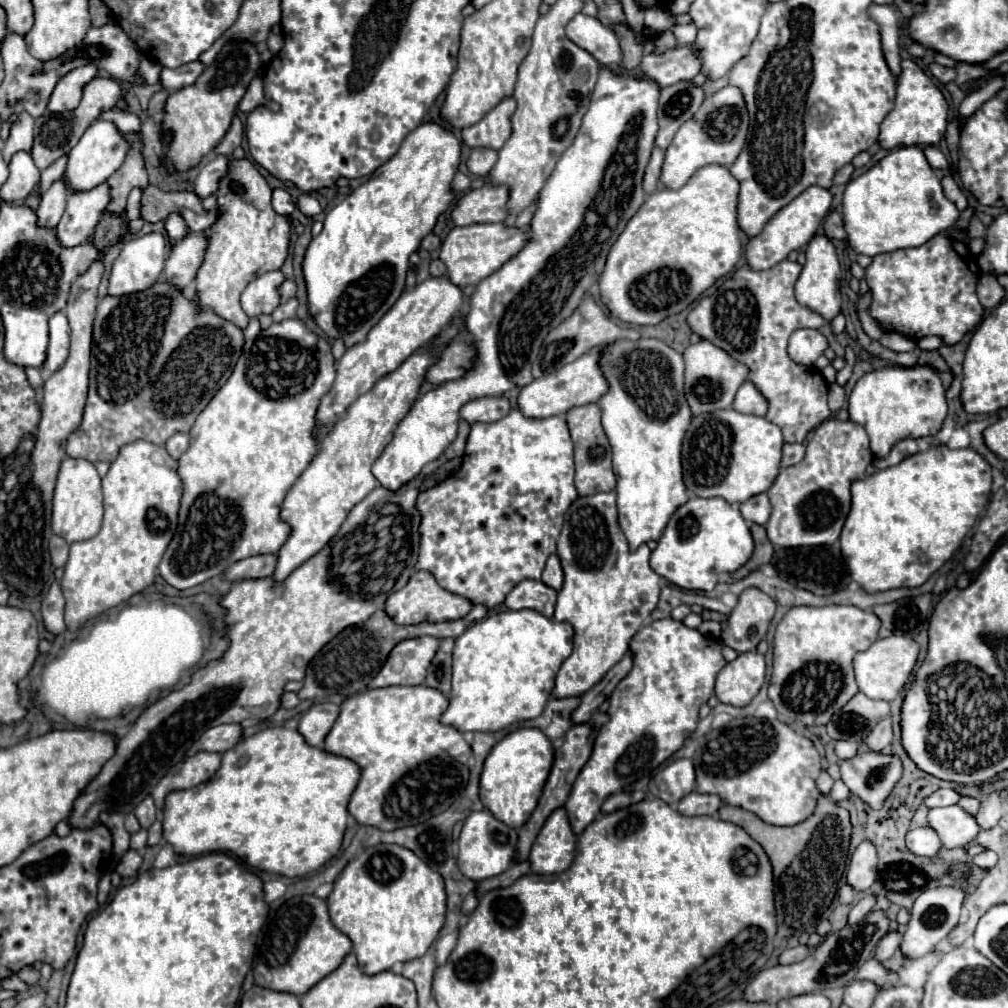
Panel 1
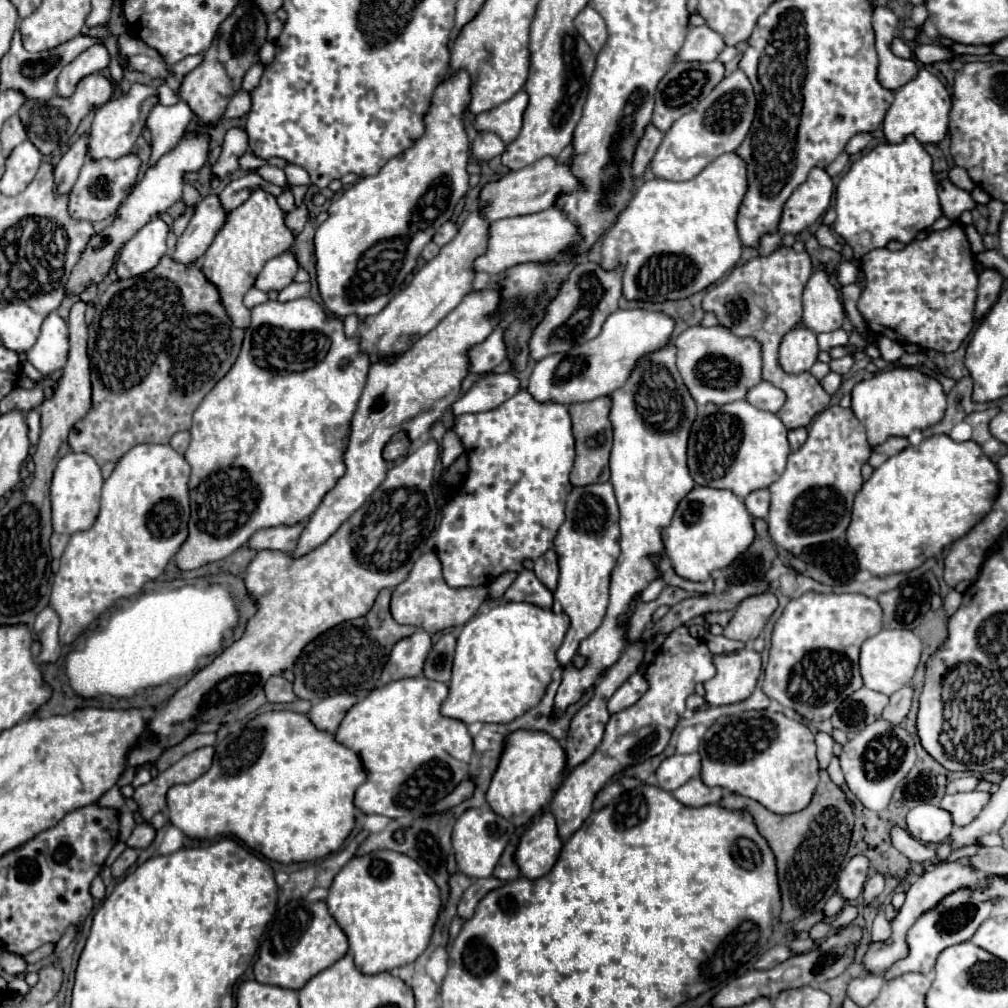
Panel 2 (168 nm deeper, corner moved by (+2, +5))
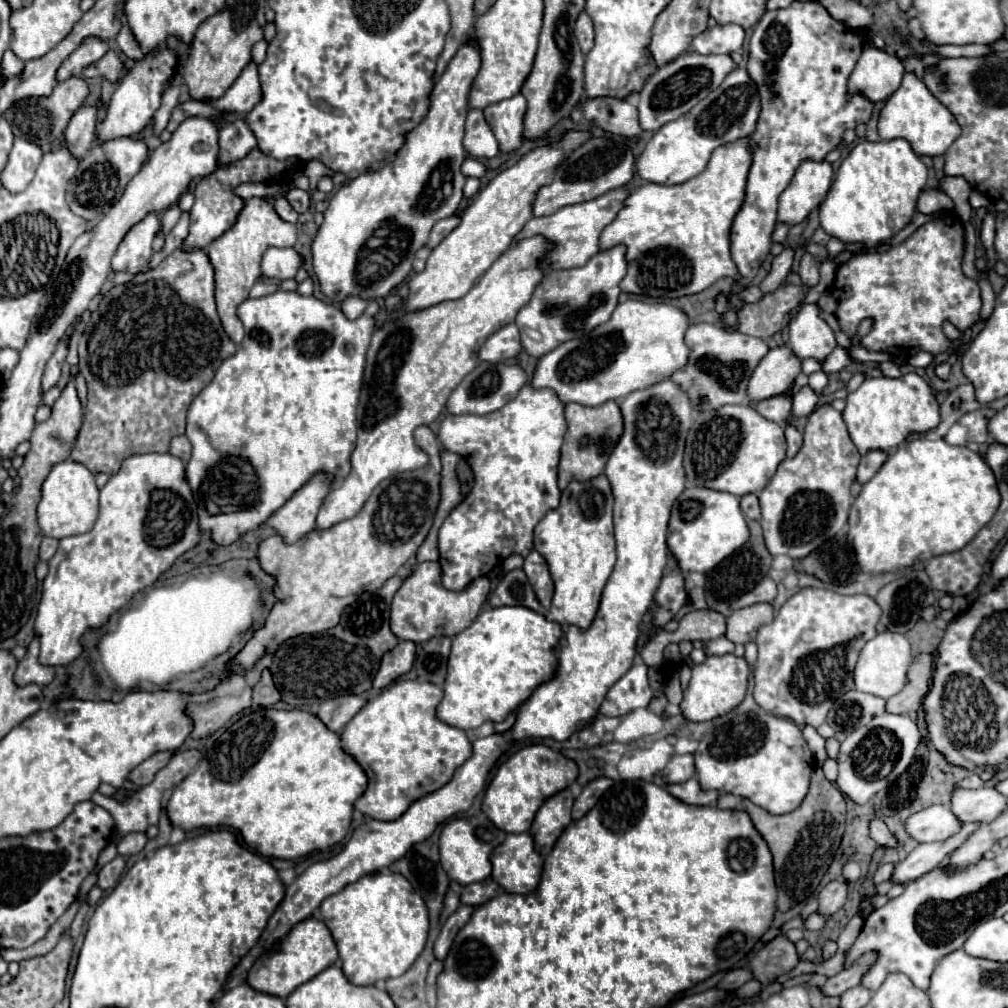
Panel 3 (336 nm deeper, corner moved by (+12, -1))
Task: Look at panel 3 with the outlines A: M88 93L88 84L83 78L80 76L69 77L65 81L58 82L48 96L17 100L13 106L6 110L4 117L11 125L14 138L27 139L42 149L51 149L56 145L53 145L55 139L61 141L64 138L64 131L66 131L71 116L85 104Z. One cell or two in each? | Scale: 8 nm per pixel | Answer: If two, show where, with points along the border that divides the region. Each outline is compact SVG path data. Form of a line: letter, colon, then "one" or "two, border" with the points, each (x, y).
A: one

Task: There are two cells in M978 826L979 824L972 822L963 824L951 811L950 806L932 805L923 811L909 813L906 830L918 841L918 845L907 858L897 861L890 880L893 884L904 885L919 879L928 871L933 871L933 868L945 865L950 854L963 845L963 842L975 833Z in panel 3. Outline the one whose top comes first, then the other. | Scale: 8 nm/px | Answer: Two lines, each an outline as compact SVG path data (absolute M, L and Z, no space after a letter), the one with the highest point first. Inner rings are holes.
M932 805L923 811L909 813L906 830L921 843L944 842L958 835L963 822L957 819L950 806Z
M967 822L963 824L958 835L947 841L918 844L907 858L897 861L890 880L893 884L904 885L919 879L928 871L933 871L933 868L945 865L950 854L963 845L978 826L977 823Z

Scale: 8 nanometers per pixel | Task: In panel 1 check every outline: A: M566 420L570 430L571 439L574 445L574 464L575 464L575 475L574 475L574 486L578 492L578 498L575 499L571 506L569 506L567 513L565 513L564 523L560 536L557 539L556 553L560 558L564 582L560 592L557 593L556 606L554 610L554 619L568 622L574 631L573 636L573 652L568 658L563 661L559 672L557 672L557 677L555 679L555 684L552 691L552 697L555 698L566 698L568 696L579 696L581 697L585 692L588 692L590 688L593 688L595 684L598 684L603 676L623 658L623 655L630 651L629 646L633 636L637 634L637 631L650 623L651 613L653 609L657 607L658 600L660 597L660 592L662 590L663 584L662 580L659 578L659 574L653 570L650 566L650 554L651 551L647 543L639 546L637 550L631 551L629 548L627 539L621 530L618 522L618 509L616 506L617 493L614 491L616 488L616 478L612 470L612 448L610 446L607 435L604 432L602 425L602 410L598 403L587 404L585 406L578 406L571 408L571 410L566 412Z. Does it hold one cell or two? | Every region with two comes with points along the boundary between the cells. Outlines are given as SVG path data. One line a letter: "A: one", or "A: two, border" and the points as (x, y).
A: two, border (613, 490), (599, 491), (578, 497)

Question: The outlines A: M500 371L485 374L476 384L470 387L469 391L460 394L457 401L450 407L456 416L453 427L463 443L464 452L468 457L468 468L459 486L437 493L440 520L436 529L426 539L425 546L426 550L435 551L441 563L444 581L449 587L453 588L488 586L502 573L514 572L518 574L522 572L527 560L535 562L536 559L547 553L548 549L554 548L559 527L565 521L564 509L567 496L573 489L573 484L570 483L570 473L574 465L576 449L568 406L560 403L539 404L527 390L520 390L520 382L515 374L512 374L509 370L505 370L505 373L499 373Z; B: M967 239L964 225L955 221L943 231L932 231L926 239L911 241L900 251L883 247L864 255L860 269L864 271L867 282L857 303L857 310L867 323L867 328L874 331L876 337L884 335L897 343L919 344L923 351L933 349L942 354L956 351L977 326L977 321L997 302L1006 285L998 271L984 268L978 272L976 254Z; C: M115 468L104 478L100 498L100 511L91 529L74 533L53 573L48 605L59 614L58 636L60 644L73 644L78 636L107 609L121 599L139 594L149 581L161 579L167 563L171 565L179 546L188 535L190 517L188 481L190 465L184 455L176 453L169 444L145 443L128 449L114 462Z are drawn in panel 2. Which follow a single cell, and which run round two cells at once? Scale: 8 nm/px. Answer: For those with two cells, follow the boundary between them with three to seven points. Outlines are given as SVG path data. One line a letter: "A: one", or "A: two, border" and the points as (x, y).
A: two, border (519, 390), (491, 410), (458, 414), (456, 416)
B: two, border (978, 272), (973, 314), (977, 320)
C: one

